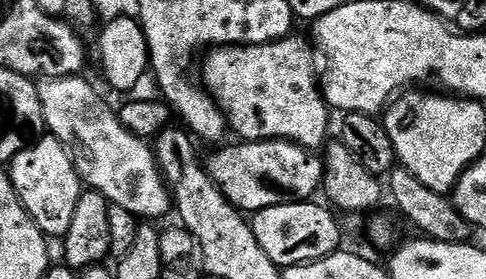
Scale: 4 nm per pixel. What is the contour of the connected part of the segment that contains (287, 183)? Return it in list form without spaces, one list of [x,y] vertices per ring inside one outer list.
[[[263,139],[260,143],[238,141],[235,144],[235,147],[224,147],[216,152],[210,160],[205,160],[204,166],[208,177],[218,186],[222,196],[239,211],[253,213],[272,205],[305,203],[319,194],[322,186],[322,161],[313,150],[288,143],[285,139]]]

